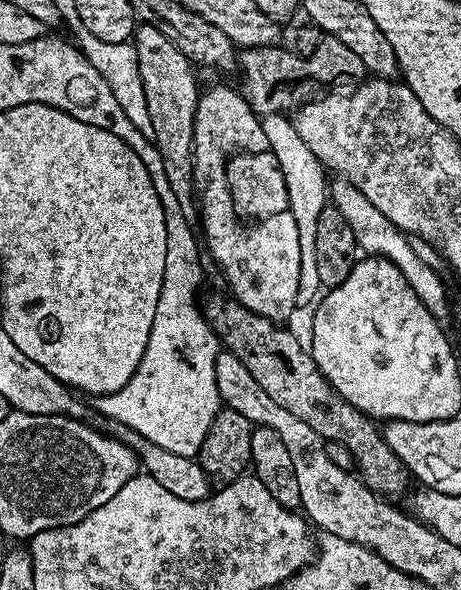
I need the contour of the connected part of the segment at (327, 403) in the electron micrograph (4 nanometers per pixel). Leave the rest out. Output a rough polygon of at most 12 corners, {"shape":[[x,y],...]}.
{"shape":[[212,296],[221,345],[282,410],[342,442],[371,492],[410,473],[283,323]]}

